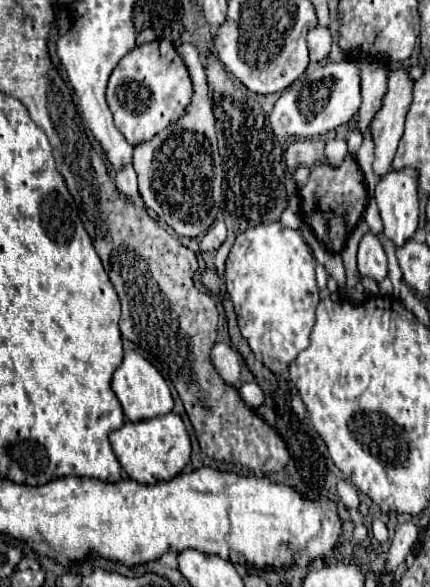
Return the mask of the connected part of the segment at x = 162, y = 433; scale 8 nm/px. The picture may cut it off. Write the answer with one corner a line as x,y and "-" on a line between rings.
167,413
163,417
155,417
139,423
127,421
121,429
113,431
109,439
125,473
143,485
155,485
159,481
173,479
185,469
191,457
189,433
185,429
183,419
175,413

